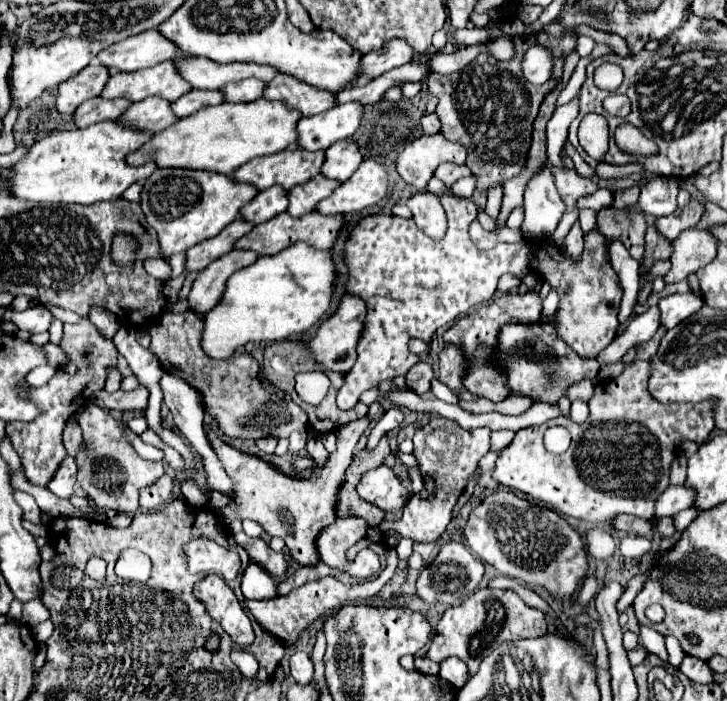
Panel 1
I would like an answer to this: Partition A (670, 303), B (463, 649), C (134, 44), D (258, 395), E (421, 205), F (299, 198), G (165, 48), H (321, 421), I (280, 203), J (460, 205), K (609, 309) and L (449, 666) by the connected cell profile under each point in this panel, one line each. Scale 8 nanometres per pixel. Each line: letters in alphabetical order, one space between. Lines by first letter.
A
B
C G
D
E
F
H
I
J
K
L

